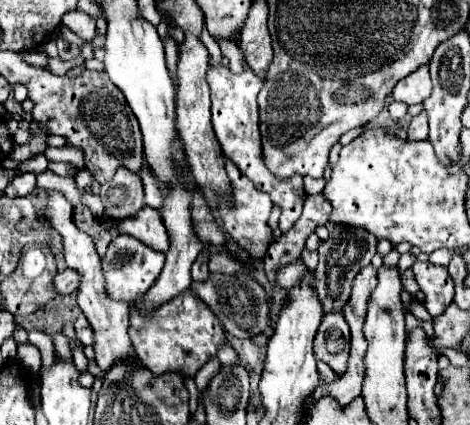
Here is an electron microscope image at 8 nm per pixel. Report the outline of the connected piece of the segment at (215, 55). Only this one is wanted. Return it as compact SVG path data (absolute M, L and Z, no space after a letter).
M204 26L201 32L200 39L208 49L210 56L209 66L214 67L216 65L220 65L223 59L222 52L217 42L211 37L209 32L207 31L206 26Z

